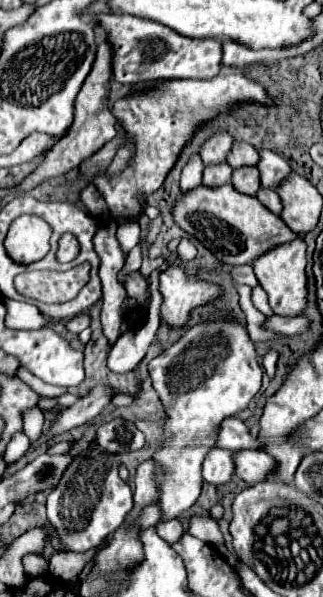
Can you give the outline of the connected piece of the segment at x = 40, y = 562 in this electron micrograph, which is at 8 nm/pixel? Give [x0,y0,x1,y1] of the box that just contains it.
[22,553,49,577]

